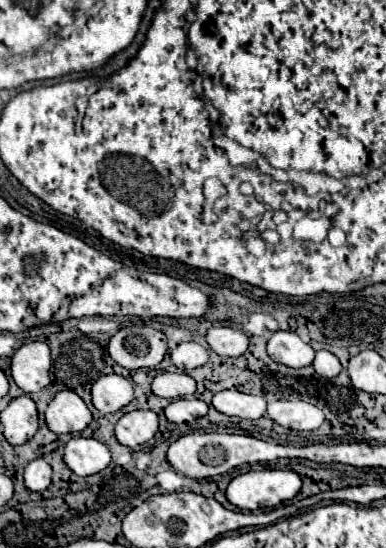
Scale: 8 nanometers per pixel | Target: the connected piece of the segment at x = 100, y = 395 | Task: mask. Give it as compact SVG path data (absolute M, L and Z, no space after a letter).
M103 375L95 381L91 399L101 413L115 413L133 401L133 385L121 375Z

